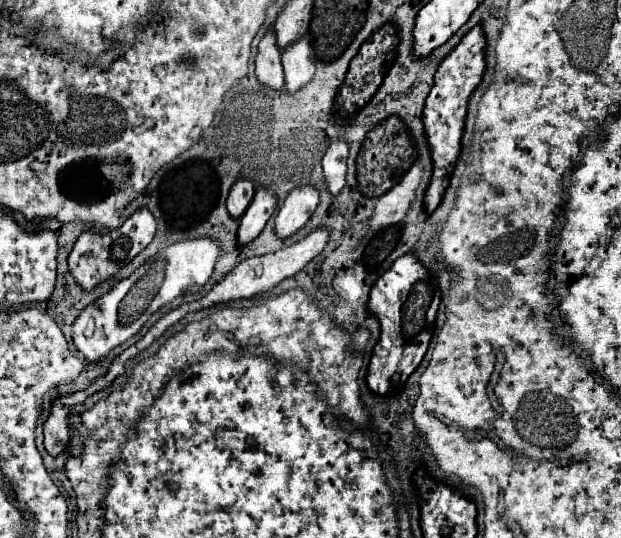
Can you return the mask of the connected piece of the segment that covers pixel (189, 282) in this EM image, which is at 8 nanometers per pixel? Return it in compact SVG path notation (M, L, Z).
M211 237L181 239L179 243L161 249L155 257L147 259L135 273L119 281L111 291L101 295L95 303L87 305L77 315L73 323L73 343L79 353L89 363L97 363L113 347L133 337L159 307L171 303L177 297L197 293L209 281L219 253L221 243Z

